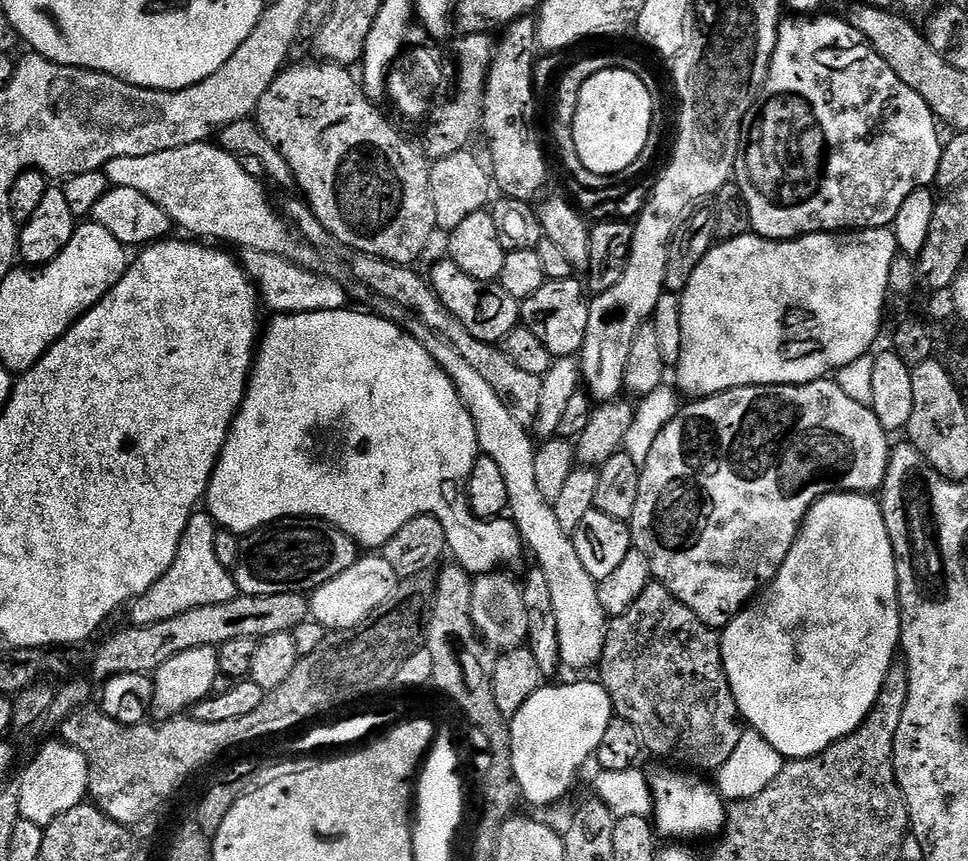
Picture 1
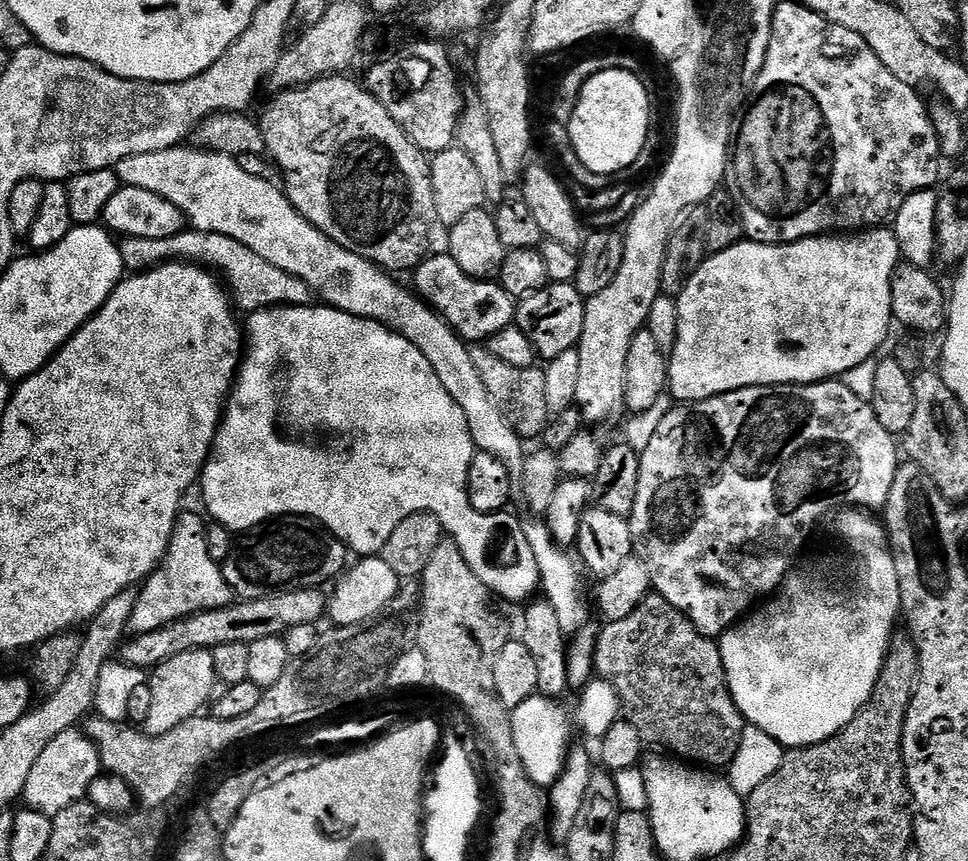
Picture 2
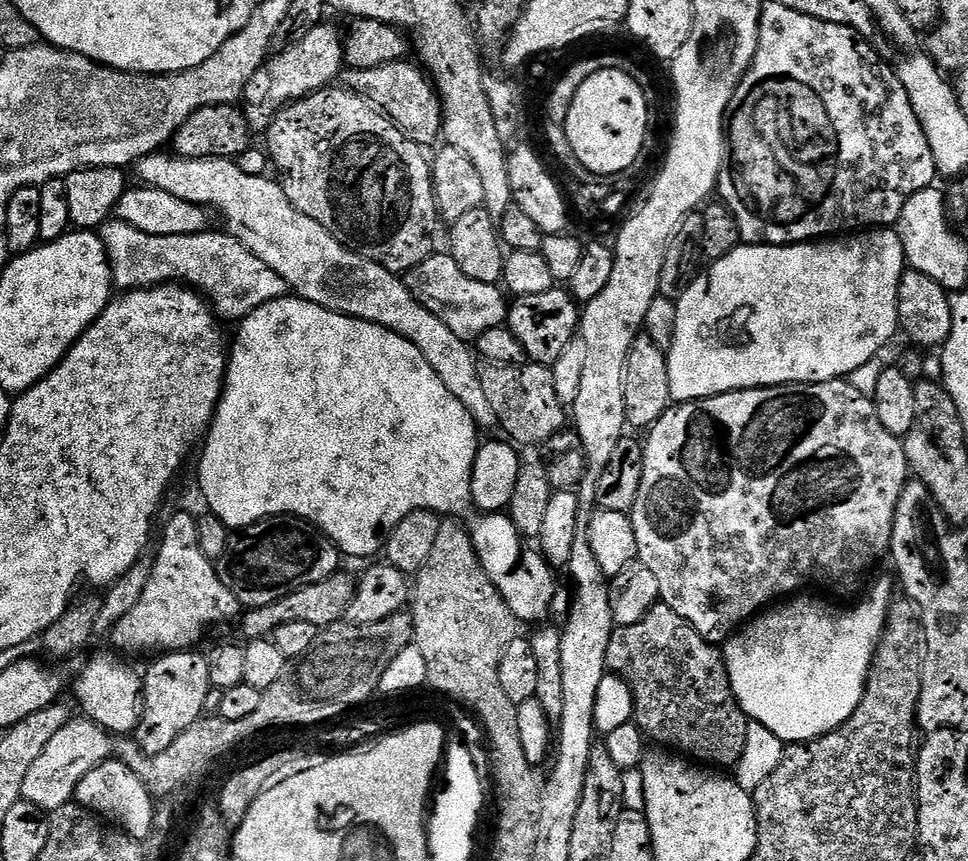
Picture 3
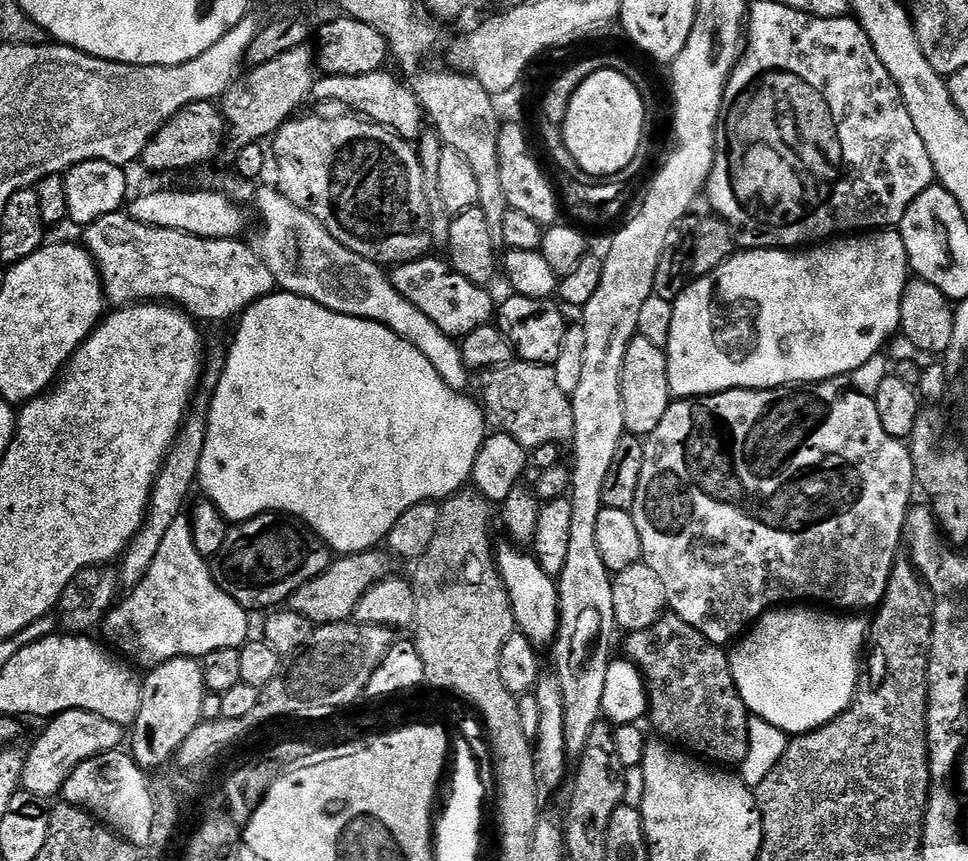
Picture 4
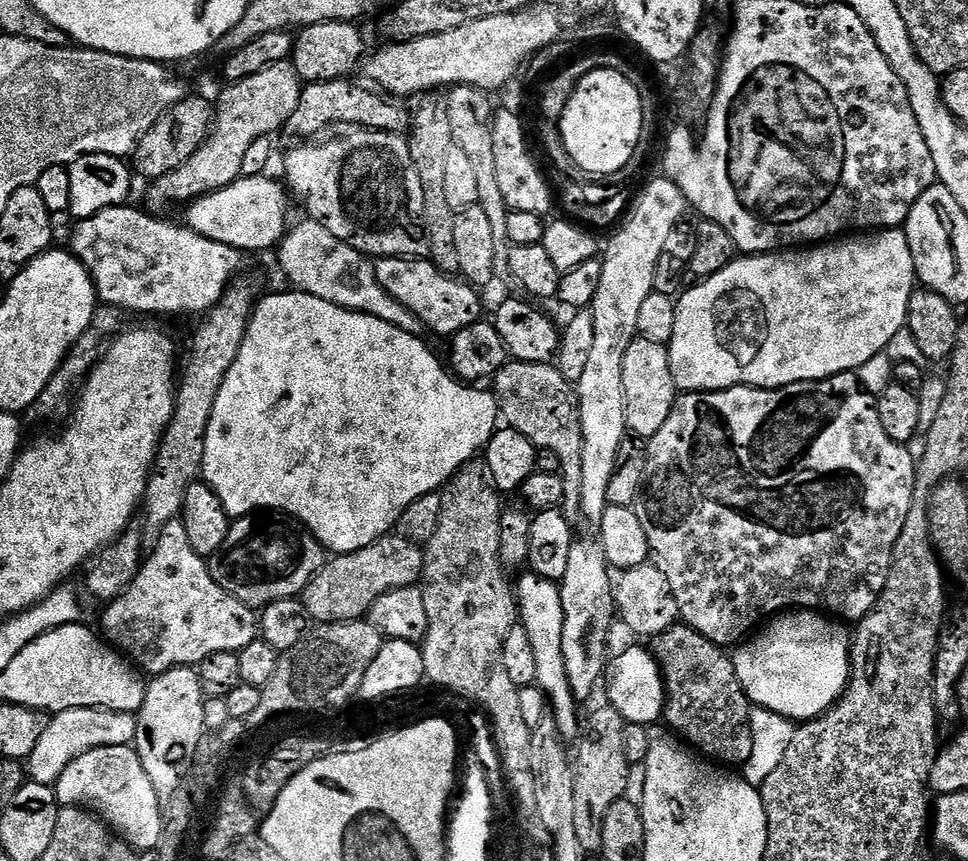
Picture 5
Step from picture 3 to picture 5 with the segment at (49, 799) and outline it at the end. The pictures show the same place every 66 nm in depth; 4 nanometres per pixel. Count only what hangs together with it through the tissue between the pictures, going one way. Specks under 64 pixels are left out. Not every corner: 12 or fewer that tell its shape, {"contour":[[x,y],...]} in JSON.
{"contour":[[71,708],[49,719],[27,779],[54,786],[90,750],[129,746],[136,717]]}

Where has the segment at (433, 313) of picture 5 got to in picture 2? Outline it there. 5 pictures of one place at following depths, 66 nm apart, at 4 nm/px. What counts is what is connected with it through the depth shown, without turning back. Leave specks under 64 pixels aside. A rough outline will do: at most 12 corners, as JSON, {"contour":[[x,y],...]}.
{"contour":[[447,254],[414,270],[414,291],[465,342],[514,323],[517,301]]}

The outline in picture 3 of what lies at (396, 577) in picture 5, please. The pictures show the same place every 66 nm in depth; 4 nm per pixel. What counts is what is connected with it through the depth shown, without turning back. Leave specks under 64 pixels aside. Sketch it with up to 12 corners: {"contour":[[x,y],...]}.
{"contour":[[347,571],[302,586],[239,617],[245,641],[286,622],[326,629],[348,615]]}

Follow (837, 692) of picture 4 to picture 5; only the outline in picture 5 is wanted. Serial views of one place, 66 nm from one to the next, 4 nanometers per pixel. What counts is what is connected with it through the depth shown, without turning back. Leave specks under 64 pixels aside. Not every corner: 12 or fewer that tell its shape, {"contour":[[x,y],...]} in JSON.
{"contour":[[769,619],[732,656],[757,709],[814,720],[843,694],[850,632]]}

